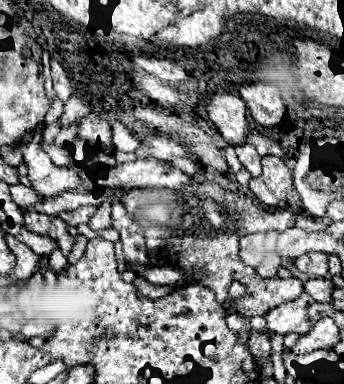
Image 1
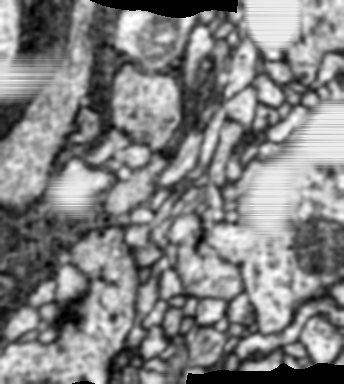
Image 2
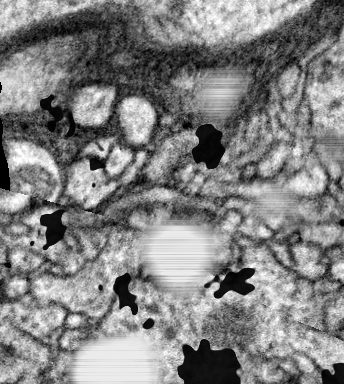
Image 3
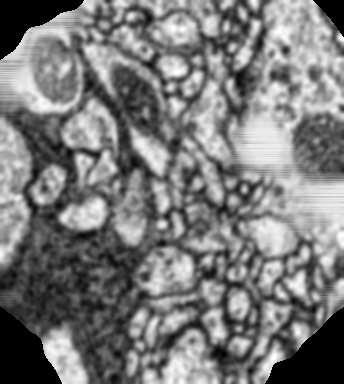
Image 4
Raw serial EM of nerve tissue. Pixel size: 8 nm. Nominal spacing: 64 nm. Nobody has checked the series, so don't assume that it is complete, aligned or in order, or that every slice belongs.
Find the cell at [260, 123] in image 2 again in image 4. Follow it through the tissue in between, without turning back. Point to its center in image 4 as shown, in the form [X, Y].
[188, 86]

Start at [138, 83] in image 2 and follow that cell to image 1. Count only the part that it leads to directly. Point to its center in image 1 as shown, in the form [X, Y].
[274, 184]

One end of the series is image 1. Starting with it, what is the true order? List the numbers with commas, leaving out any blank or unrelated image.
1, 3, 4, 2

